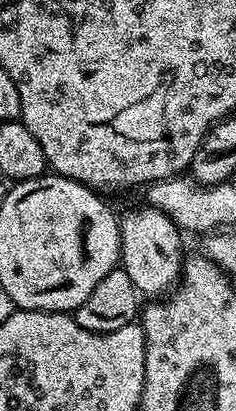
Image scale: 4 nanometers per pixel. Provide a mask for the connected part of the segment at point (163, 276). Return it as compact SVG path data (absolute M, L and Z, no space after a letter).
M142 204L119 218L119 261L143 296L163 296L180 281L185 261L181 231L165 212Z

